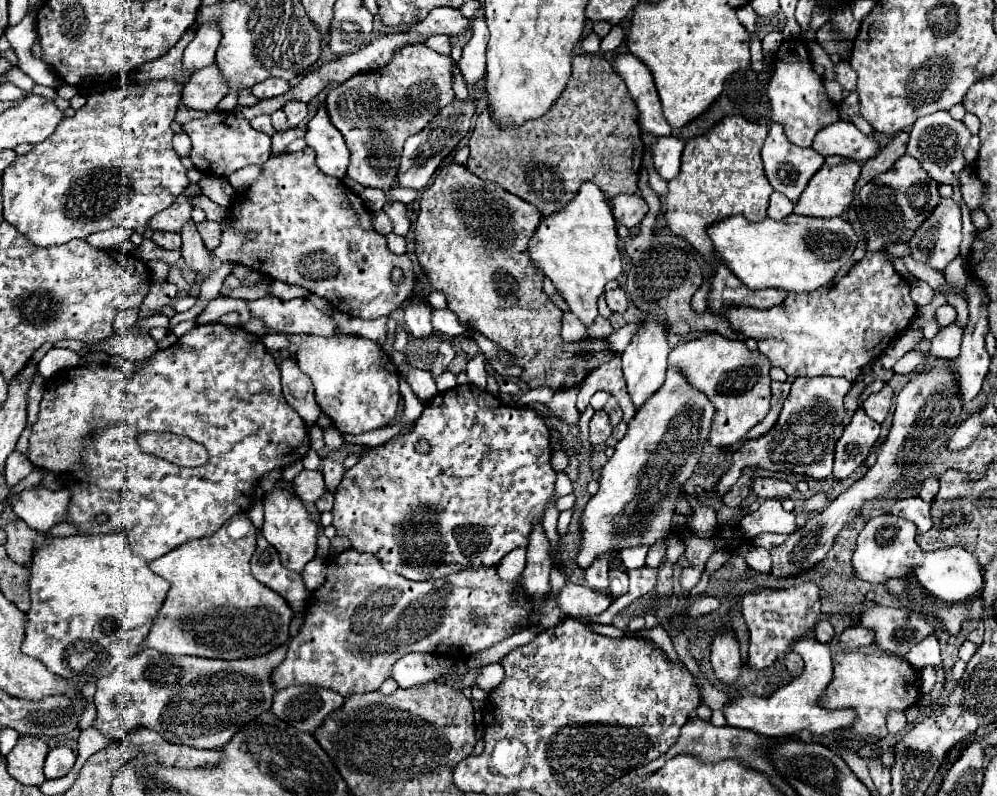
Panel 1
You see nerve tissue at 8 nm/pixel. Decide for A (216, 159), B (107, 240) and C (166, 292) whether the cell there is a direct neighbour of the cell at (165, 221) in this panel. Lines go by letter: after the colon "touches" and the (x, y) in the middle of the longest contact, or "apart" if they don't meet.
A: apart
B: apart
C: apart

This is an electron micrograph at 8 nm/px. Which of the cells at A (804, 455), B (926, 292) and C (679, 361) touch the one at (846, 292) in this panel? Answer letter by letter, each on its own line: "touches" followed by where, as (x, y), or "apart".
A: touches (826, 375)
B: touches (912, 298)
C: touches (766, 357)

